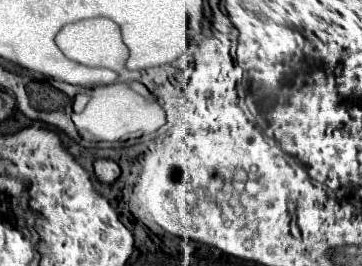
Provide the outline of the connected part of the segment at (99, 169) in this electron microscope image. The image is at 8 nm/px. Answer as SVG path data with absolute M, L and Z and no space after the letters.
M98 158L94 162L94 172L98 176L98 180L102 182L114 182L118 176L120 176L120 166L114 162L114 160L108 160L108 158Z

